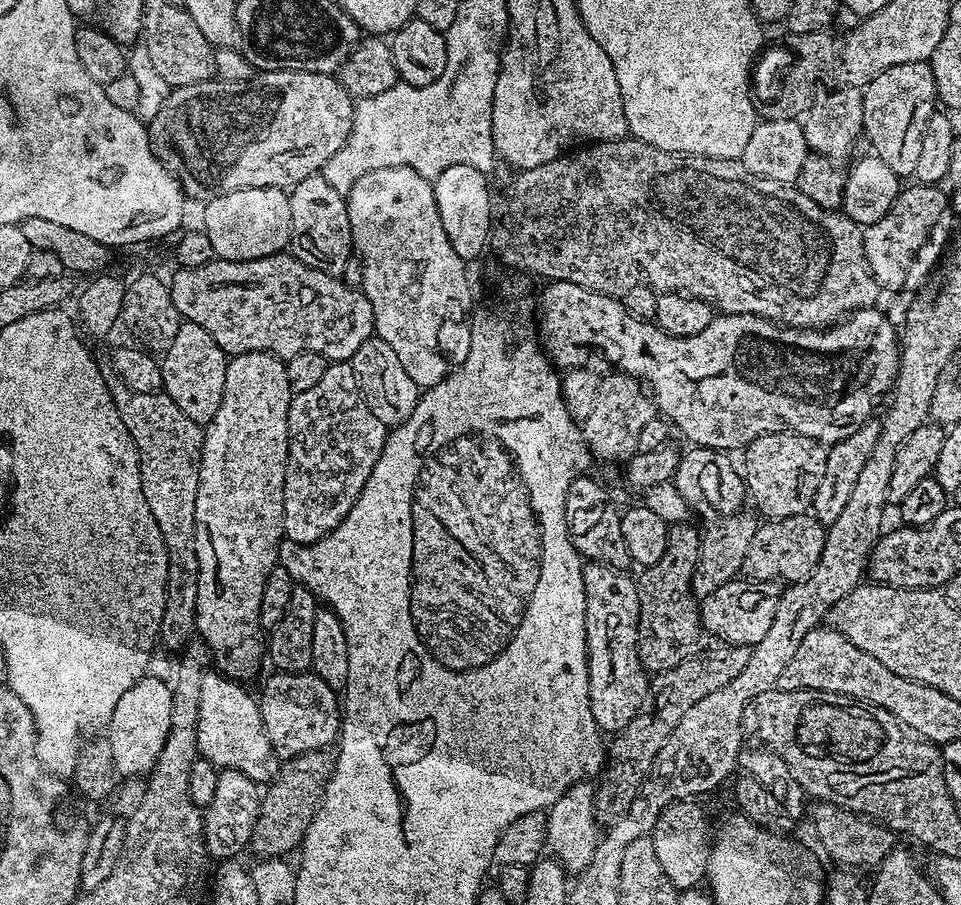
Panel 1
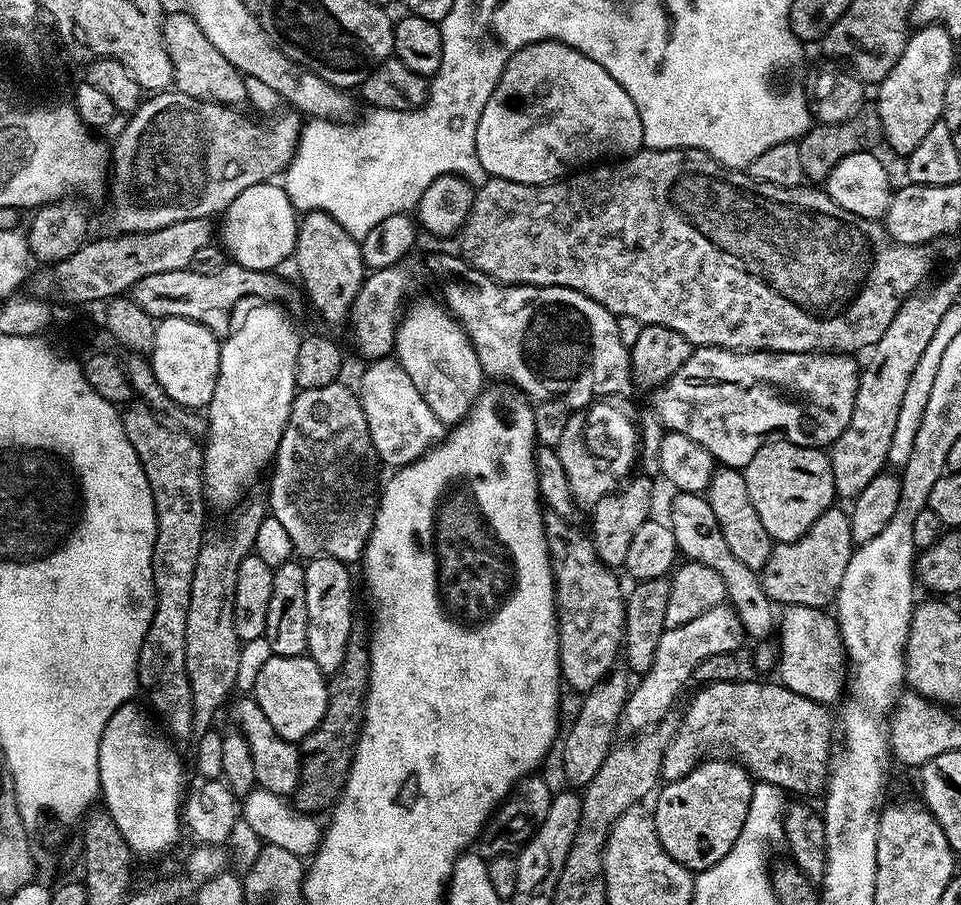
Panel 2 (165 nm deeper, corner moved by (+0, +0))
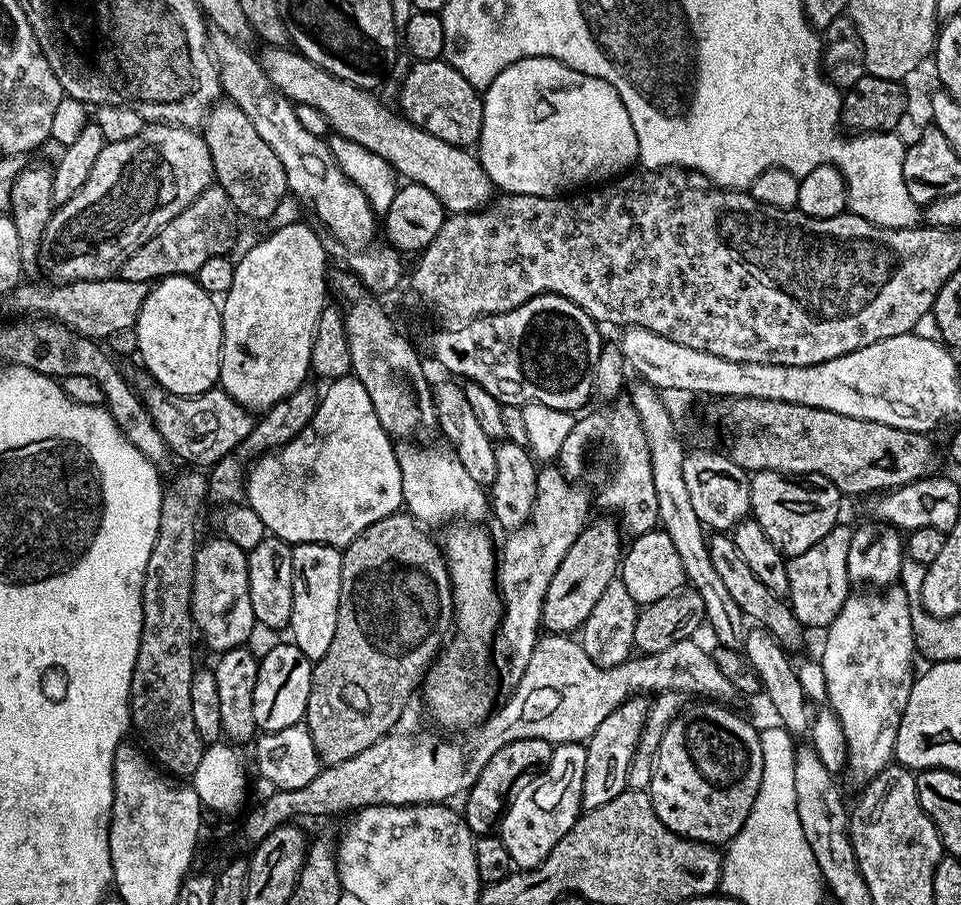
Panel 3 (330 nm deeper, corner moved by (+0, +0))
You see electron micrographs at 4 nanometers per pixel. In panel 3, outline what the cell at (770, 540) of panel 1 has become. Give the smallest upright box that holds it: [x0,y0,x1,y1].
[788,522,853,629]

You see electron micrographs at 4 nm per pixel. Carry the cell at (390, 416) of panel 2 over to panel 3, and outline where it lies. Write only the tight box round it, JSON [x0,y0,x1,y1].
[395,442,490,525]

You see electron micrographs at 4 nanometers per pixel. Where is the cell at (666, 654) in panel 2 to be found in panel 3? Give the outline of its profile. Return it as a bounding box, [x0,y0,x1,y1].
[581,695,650,809]

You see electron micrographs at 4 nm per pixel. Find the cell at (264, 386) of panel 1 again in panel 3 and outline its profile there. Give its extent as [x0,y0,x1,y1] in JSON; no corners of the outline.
[219,224,330,414]

